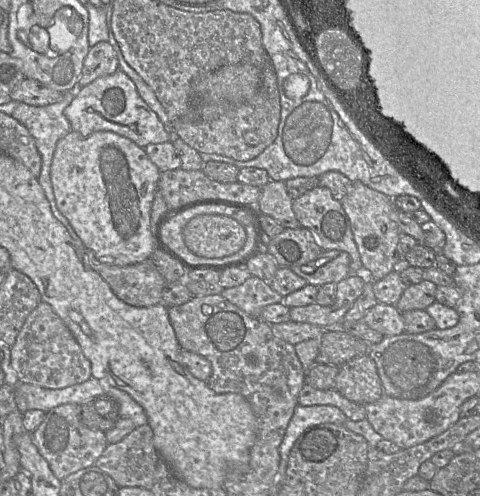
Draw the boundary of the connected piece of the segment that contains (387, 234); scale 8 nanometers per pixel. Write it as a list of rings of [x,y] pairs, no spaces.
[[[353,182],[347,195],[341,201],[351,224],[351,229],[362,264],[379,280],[394,270],[394,265],[401,259],[399,252],[399,237],[401,231],[397,224],[397,211],[393,199],[374,190],[361,182]]]

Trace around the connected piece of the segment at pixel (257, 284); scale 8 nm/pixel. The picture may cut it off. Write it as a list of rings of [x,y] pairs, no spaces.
[[[253,275],[239,286],[223,289],[221,295],[255,318],[261,318],[261,312],[266,306],[283,301],[283,297],[267,282]]]

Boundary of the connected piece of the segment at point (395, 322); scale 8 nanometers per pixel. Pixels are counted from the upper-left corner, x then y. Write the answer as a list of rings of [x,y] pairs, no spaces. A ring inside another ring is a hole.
[[[378,302],[366,312],[362,320],[384,336],[394,336],[405,332],[402,313],[394,305]]]

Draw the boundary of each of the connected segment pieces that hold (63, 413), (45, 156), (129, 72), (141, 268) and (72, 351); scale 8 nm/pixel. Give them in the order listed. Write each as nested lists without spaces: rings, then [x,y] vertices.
[[[79,404],[59,405],[47,412],[43,422],[31,433],[39,453],[59,480],[80,469],[95,466],[95,462],[108,445],[105,432],[84,426],[79,420],[79,414]]]
[[[65,92],[63,94],[63,98],[60,101],[45,106],[31,106],[28,104],[19,103],[12,112],[11,116],[19,123],[24,125],[35,140],[37,150],[41,156],[41,171],[38,176],[38,182],[41,185],[47,200],[49,201],[53,215],[68,230],[75,245],[79,249],[85,249],[83,242],[76,234],[69,221],[58,210],[52,188],[52,183],[51,183],[51,165],[52,165],[52,160],[56,149],[56,145],[62,137],[67,135],[72,130],[71,125],[64,114],[64,111],[70,105],[74,96],[75,96],[75,92]]]
[[[106,17],[106,24],[108,28],[108,43],[112,46],[114,51],[117,54],[118,62],[119,62],[119,70],[124,72],[135,84],[137,91],[140,97],[147,103],[147,105],[157,114],[161,122],[165,125],[166,128],[171,130],[171,123],[167,116],[167,113],[161,103],[159,102],[158,98],[156,97],[153,90],[148,86],[148,84],[141,78],[141,76],[125,61],[121,49],[119,49],[119,45],[114,38],[114,34],[112,31],[111,23],[107,23]]]
[[[89,252],[91,268],[110,286],[124,303],[134,307],[150,307],[161,303],[167,282],[151,259],[128,266],[113,266],[100,262]]]
[[[43,301],[27,317],[11,346],[11,365],[17,373],[19,383],[49,389],[62,389],[91,378],[90,361],[84,356],[65,323],[52,307]]]

